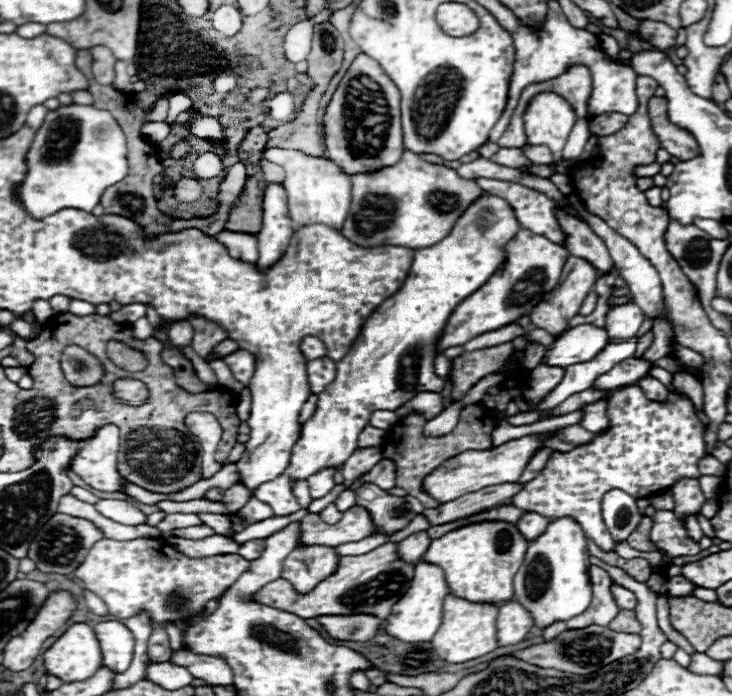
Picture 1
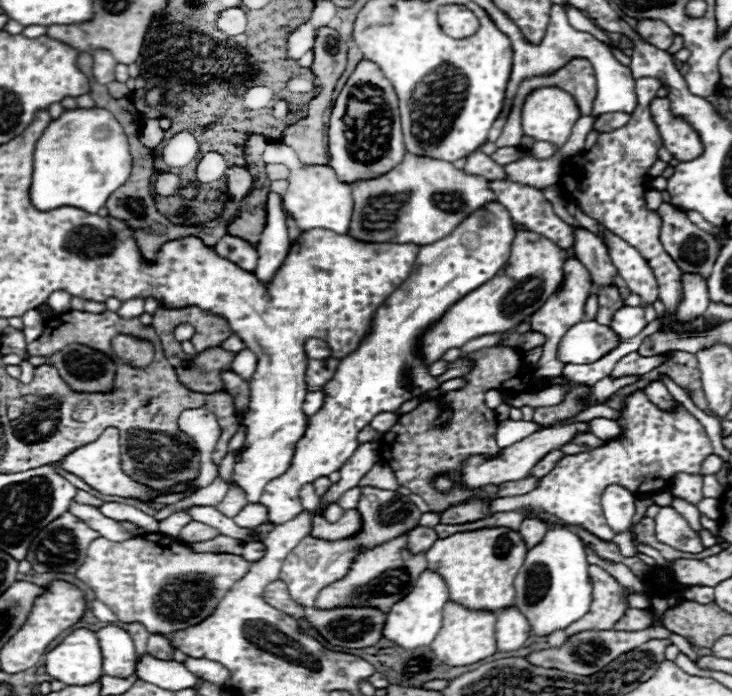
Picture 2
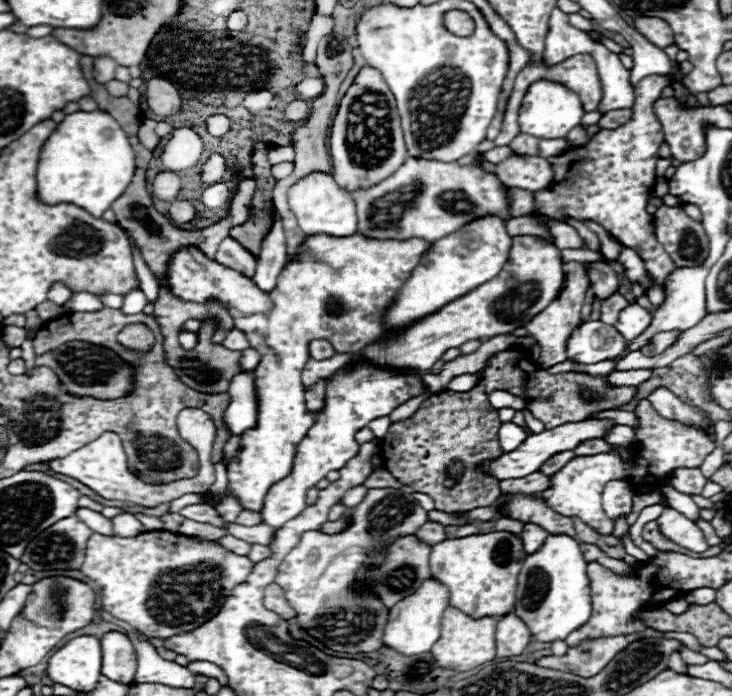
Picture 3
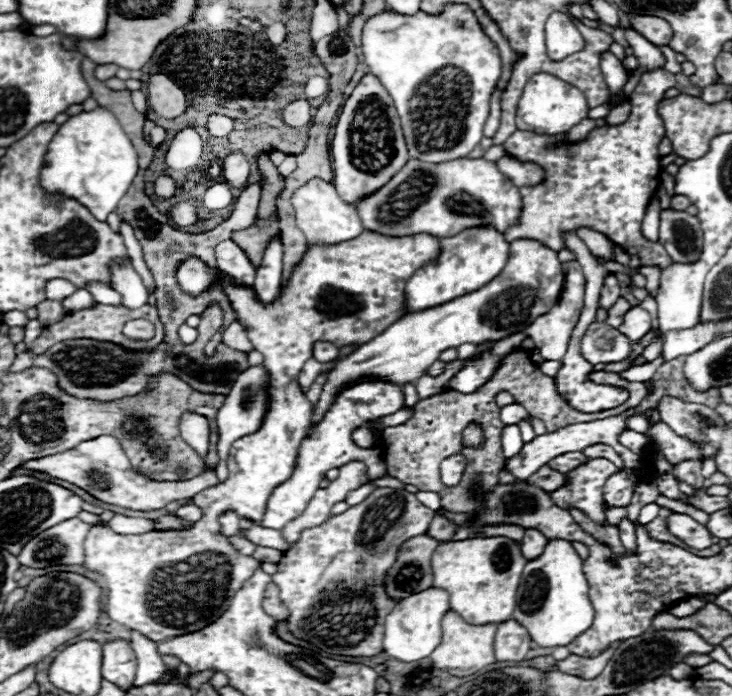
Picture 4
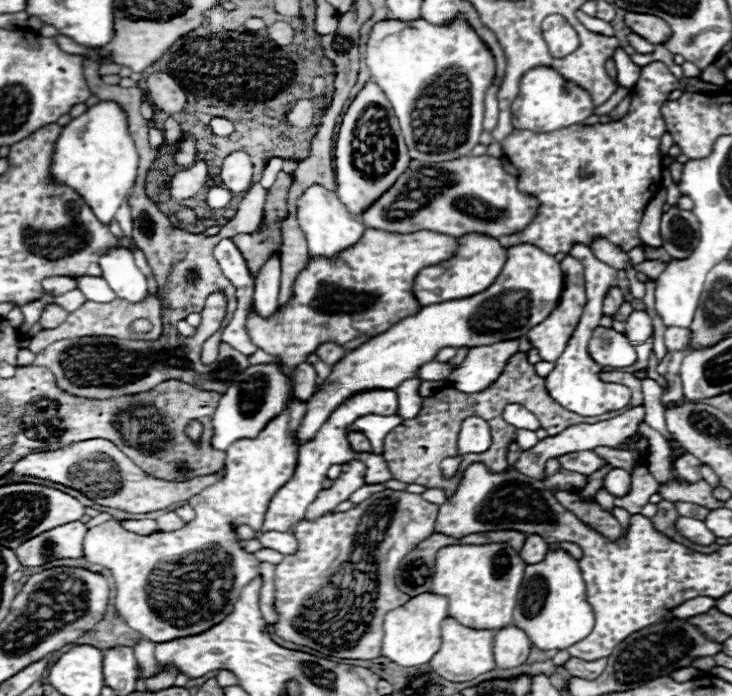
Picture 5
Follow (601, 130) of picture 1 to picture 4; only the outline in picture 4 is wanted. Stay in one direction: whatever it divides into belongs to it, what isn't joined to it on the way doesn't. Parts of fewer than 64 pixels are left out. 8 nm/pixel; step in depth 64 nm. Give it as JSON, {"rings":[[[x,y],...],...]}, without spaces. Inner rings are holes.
{"rings":[[[624,102],[624,104],[610,110],[610,114],[606,116],[606,122],[608,124],[622,124],[628,116],[630,116],[630,102]]]}

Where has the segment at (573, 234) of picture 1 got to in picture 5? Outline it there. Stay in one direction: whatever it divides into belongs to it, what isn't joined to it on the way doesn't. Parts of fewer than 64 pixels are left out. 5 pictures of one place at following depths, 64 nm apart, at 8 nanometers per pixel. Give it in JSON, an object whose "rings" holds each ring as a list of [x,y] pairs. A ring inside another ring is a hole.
{"rings":[[[614,286],[614,288],[610,288],[608,294],[606,294],[602,310],[604,310],[606,316],[612,318],[612,316],[616,314],[616,308],[620,308],[620,304],[624,304],[624,294],[622,294],[622,290],[620,290],[618,286]]]}

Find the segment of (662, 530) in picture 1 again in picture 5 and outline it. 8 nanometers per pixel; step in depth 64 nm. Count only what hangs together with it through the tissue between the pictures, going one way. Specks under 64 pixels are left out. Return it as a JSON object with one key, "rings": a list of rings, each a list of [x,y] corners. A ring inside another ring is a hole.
{"rings":[[[680,516],[678,522],[676,522],[676,528],[680,534],[684,534],[688,540],[696,542],[696,544],[712,544],[716,540],[716,536],[708,530],[708,526],[702,522],[702,520],[696,520],[696,518],[686,518],[686,516]]]}

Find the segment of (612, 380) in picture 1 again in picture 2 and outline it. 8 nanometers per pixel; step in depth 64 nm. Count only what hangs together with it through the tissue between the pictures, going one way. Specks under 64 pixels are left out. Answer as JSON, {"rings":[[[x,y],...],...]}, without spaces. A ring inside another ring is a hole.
{"rings":[[[638,352],[624,356],[624,360],[620,360],[610,376],[626,376],[626,374],[646,374],[658,366],[662,366],[668,358],[666,356],[640,356]]]}

